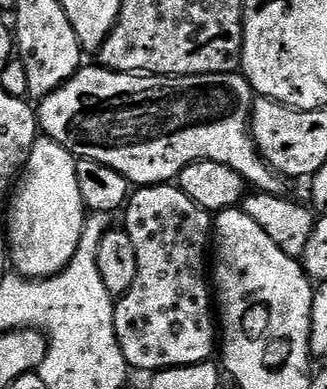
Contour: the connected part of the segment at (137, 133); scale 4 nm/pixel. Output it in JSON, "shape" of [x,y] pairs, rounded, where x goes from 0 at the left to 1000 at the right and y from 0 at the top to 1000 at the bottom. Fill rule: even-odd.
{"shape":[[[312,172],[266,175],[245,175],[190,224],[128,252],[113,270],[116,329],[232,406],[321,419],[321,429],[370,440],[370,450],[382,450],[413,481],[532,468],[554,437],[606,414],[688,419],[688,429],[713,429],[758,478],[810,496],[856,494],[856,458],[792,401],[792,380],[768,350],[761,314],[774,288],[774,231],[740,185],[465,198],[361,188]]]}

